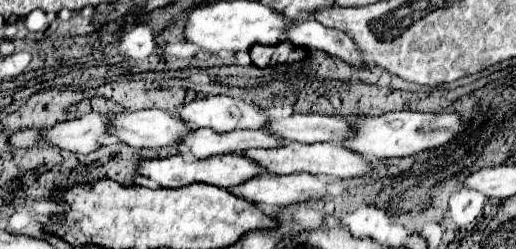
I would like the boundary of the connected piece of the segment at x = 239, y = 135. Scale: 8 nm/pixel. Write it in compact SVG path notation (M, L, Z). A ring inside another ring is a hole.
M198 128L188 138L184 138L184 146L190 150L194 158L210 158L220 154L244 152L250 148L276 148L286 140L280 136L272 136L264 130L236 130L218 134L210 128Z

